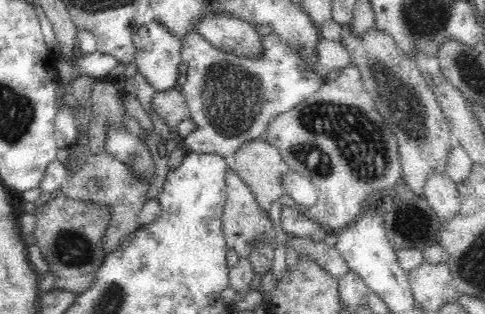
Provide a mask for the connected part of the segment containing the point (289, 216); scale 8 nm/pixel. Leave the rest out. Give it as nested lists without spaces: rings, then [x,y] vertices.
[[[283,205],[280,219],[281,228],[291,237],[323,242],[329,234],[325,227],[311,221],[300,208],[289,208],[289,206]]]

